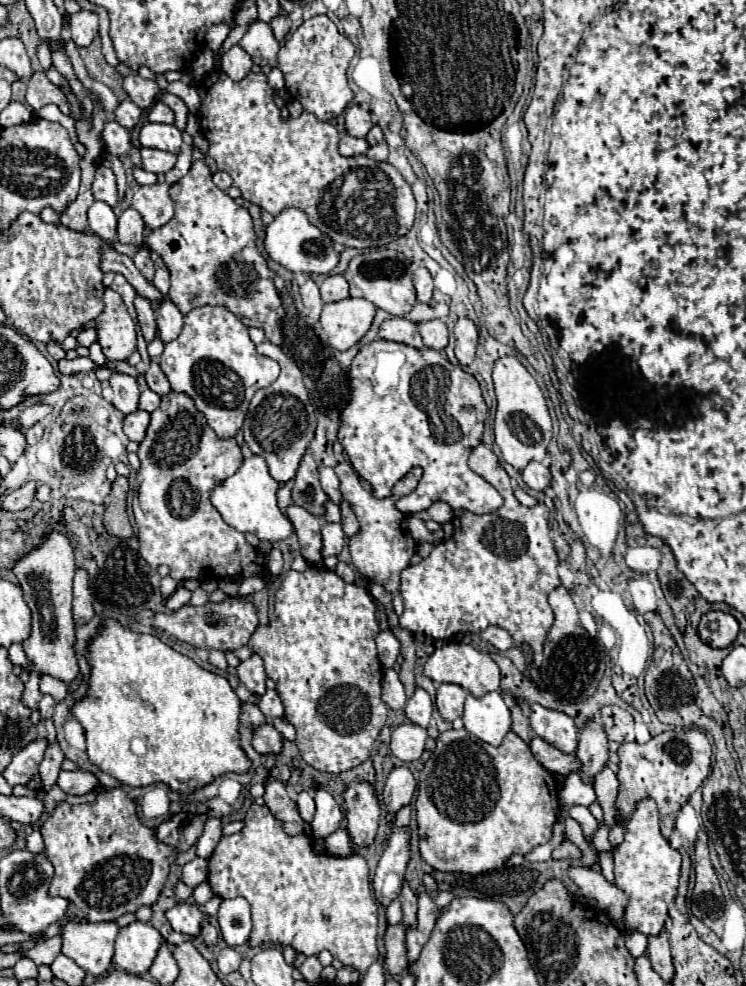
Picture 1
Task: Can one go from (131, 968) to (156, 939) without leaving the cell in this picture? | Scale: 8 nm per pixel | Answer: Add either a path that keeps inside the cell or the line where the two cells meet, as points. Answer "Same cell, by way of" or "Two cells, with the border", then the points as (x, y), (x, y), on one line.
Same cell, by way of (144, 957)

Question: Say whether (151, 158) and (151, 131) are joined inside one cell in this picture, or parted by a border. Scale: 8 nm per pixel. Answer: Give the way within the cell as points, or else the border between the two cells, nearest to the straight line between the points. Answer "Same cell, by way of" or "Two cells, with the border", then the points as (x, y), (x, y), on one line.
Two cells, with the border (139, 146), (146, 148), (157, 148), (158, 150), (165, 150), (177, 155)

